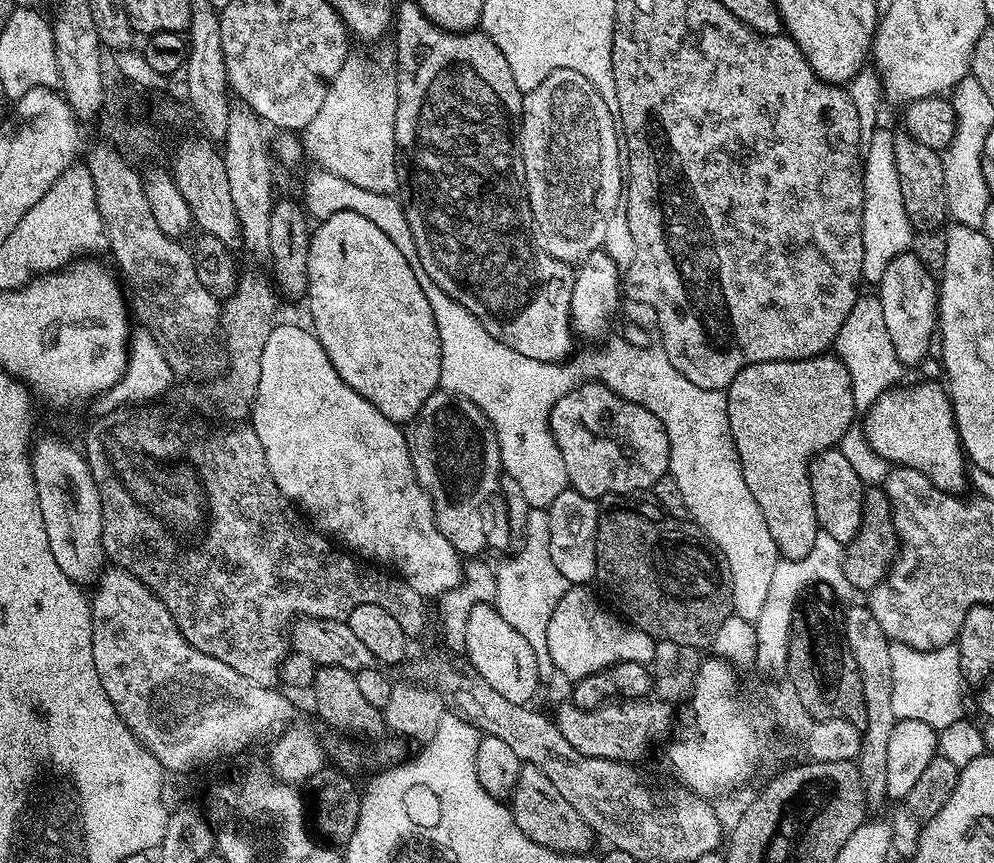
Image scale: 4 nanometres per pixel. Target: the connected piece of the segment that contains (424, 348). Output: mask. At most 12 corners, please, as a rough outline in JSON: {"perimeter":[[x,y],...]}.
{"perimeter":[[315,225],[308,312],[401,426],[440,388],[434,310],[386,234]]}

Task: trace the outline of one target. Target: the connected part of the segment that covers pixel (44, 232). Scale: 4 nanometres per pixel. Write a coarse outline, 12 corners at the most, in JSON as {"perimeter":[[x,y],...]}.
{"perimeter":[[73,163],[26,210],[20,248],[65,264],[108,243],[94,178]]}

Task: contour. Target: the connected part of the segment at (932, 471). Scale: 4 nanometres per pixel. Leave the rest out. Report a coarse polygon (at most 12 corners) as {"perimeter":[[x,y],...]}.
{"perimeter":[[893,386],[863,415],[889,465],[963,493],[970,476],[952,401]]}

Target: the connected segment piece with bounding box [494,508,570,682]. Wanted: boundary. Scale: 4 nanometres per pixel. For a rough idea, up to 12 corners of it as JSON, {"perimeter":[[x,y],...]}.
{"perimeter":[[543,508],[495,569],[494,607],[557,675],[546,630],[570,587],[550,558]]}

